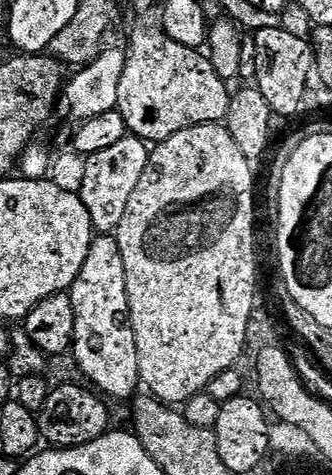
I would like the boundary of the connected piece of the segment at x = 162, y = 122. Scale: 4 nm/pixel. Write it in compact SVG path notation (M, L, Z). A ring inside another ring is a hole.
M158 25L154 26L139 26L131 34L131 48L126 51L126 58L124 60L124 72L121 74L119 86L119 104L117 113L125 120L128 131L134 137L143 139L148 144L158 144L164 142L169 136L173 136L177 132L181 132L190 126L204 126L206 122L213 122L216 124L222 123L227 117L227 109L231 103L232 91L227 90L228 83L221 76L217 76L215 66L212 64L210 57L206 53L200 52L198 49L191 49L185 47L184 44L179 44L163 32Z

